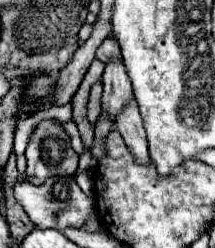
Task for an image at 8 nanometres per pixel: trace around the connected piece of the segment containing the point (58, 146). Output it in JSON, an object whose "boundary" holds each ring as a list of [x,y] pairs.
{"boundary":[[[57,120],[39,122],[33,132],[27,156],[27,180],[35,186],[51,176],[73,176],[79,156],[71,148],[71,138]]]}

